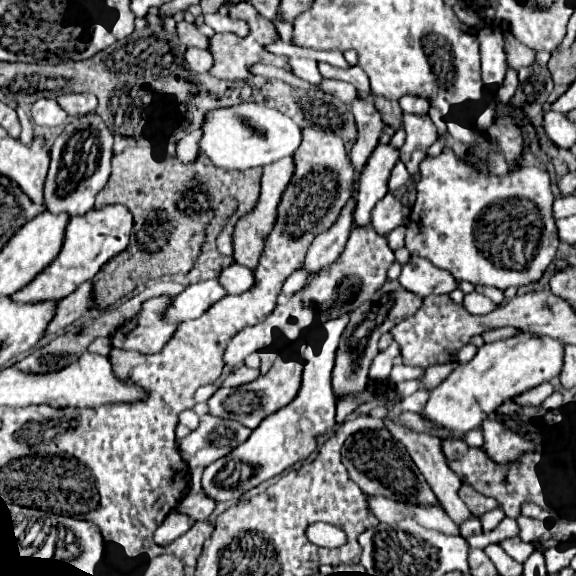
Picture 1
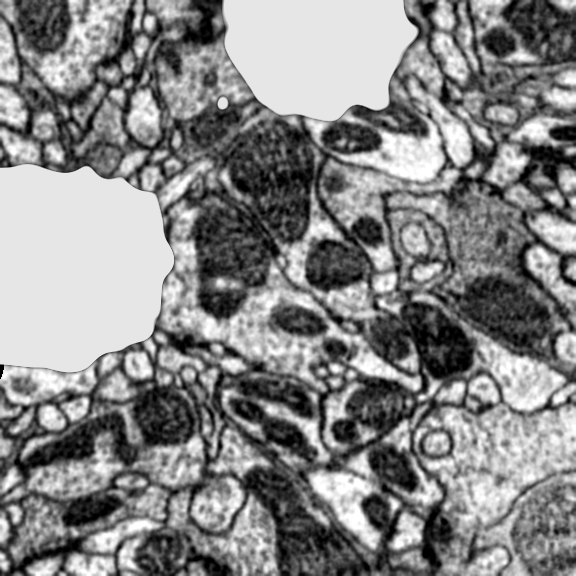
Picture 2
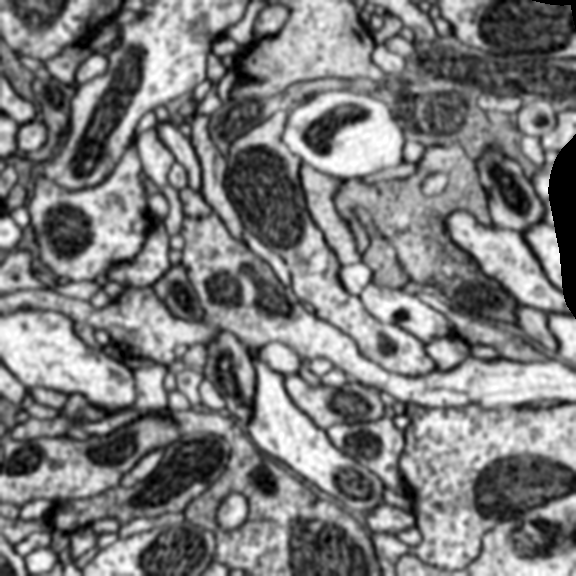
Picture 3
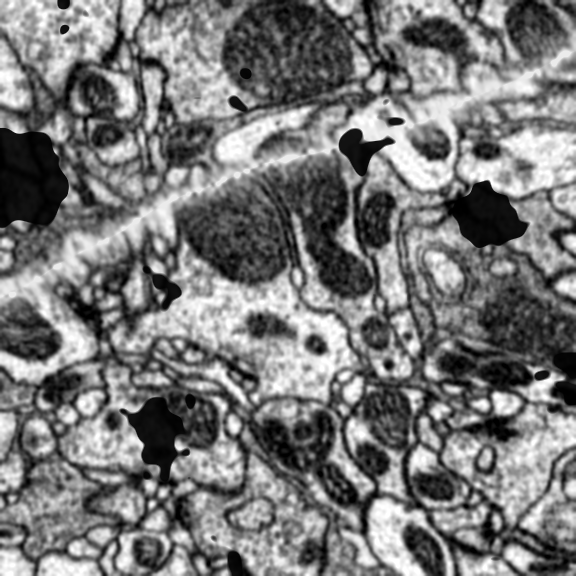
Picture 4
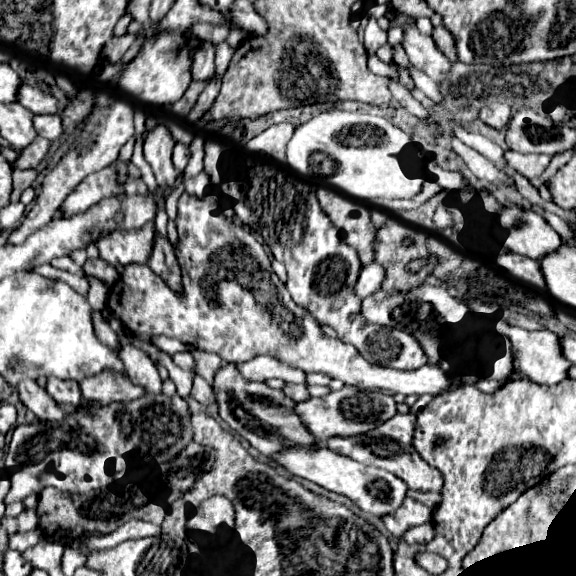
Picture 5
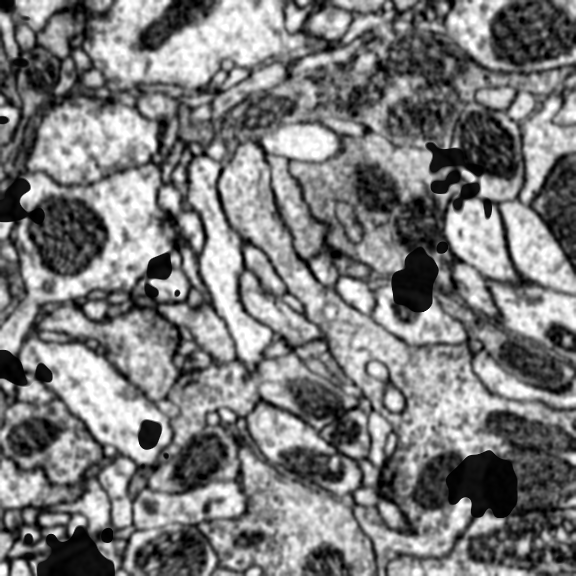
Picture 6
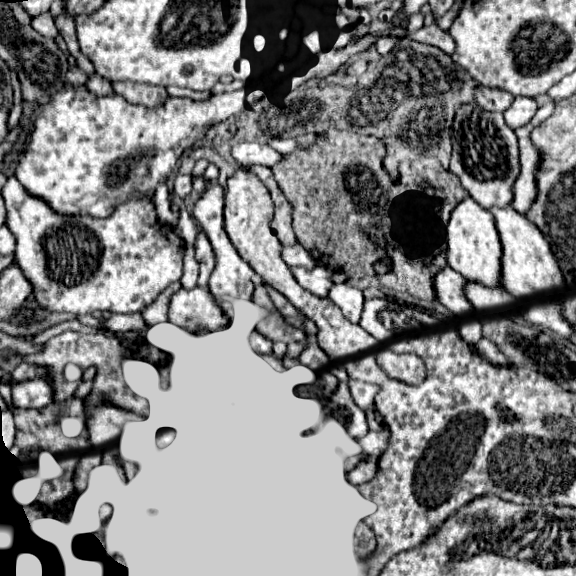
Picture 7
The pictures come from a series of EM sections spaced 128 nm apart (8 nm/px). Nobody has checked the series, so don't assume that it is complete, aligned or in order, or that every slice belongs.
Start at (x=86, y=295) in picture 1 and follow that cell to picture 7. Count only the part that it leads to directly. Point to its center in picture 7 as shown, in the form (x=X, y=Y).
(x=449, y=286)

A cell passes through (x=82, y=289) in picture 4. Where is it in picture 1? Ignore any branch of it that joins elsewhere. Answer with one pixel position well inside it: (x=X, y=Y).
(x=417, y=276)

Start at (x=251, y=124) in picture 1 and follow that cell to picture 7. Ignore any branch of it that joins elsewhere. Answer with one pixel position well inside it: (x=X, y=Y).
(x=247, y=154)

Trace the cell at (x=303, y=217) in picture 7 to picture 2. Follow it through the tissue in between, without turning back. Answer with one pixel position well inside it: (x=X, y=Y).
(x=487, y=278)

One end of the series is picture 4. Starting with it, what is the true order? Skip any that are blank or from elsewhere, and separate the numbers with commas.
4, 2, 5, 3, 1, 6, 7

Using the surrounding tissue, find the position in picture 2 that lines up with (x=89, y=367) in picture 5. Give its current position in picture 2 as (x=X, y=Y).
(x=95, y=383)

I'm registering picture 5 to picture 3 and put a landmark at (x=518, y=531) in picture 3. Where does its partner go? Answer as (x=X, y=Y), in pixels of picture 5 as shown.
(x=516, y=520)

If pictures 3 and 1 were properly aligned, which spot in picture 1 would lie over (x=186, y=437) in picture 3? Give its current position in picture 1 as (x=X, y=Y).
(x=389, y=437)

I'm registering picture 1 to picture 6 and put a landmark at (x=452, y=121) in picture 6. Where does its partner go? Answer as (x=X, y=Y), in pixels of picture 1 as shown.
(x=123, y=121)

